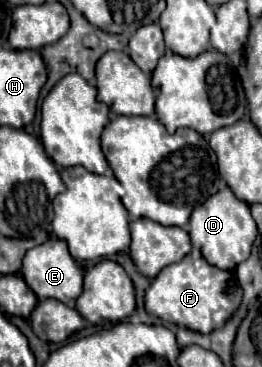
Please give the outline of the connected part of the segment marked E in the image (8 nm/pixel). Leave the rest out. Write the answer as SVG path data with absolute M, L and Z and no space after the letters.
M49 238L47 242L27 250L27 254L23 256L21 276L23 276L23 280L27 280L27 286L39 296L39 300L53 298L67 306L75 306L75 300L77 300L77 296L81 292L81 284L83 284L83 270L73 260L73 256L67 252L67 242L59 240L59 238Z

